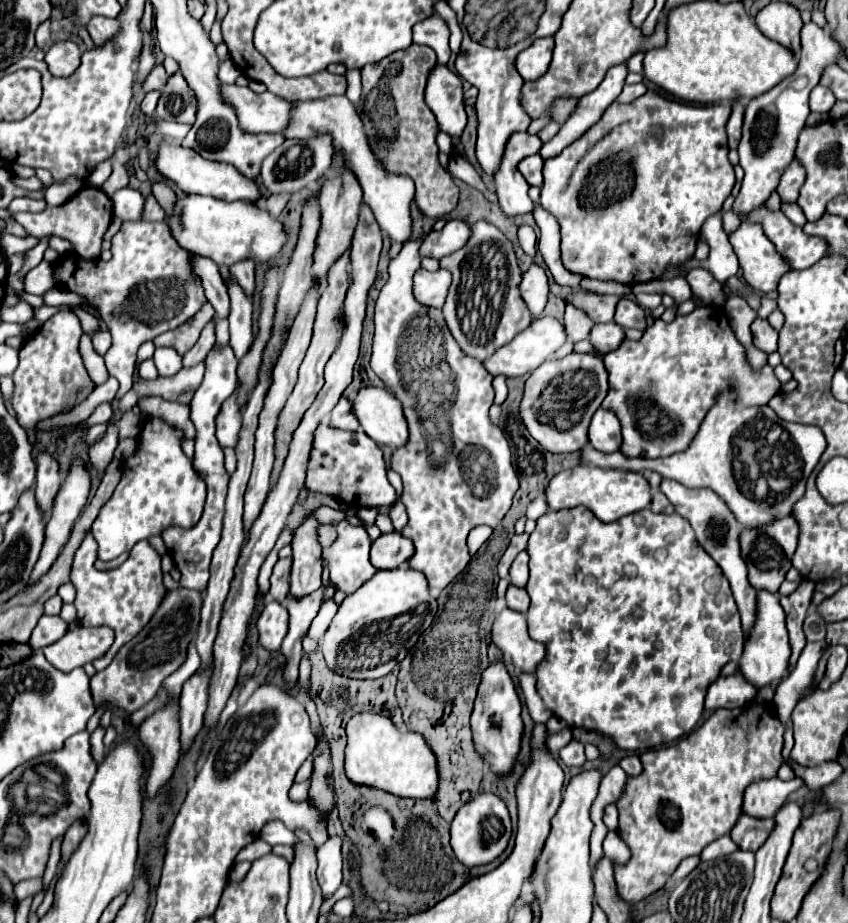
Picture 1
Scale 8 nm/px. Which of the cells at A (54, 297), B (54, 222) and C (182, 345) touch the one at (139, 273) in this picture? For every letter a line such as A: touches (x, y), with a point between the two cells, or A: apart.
A: touches (75, 293)
B: touches (83, 258)
C: touches (180, 325)

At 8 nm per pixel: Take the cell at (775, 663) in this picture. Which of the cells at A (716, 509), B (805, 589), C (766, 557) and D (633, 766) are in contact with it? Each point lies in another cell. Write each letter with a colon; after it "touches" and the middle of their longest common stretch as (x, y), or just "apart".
A: touches (755, 613)
B: touches (787, 633)
C: touches (767, 590)
D: apart

